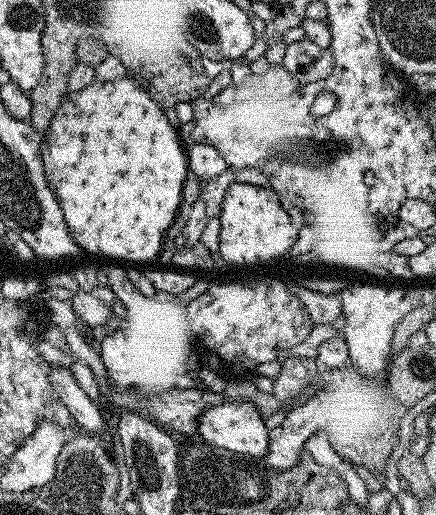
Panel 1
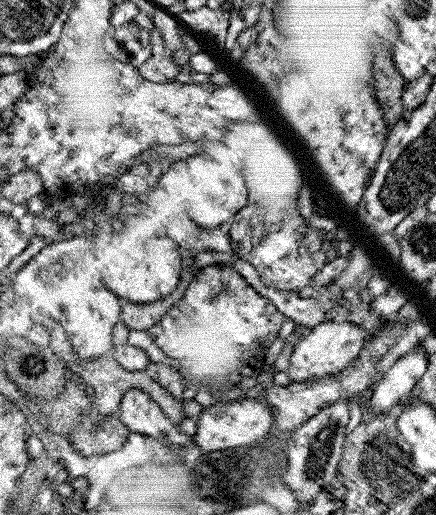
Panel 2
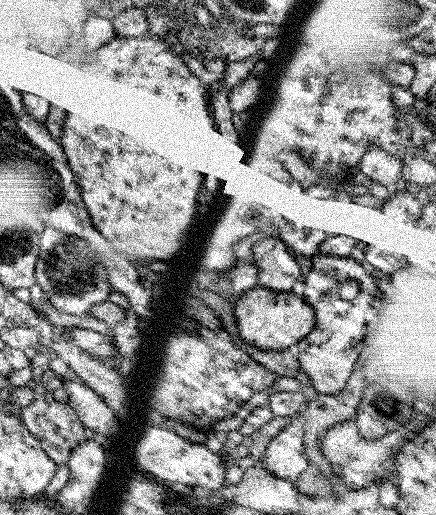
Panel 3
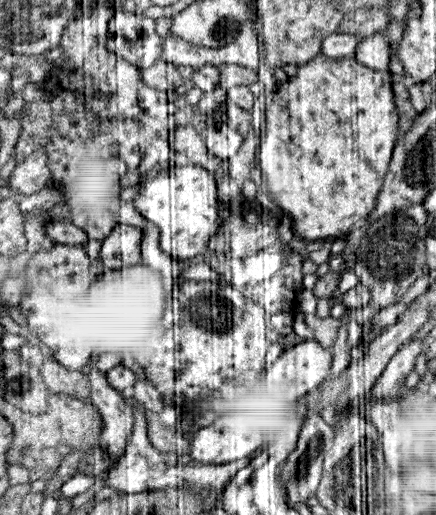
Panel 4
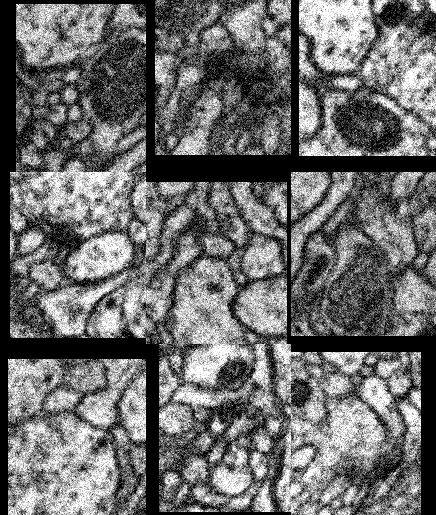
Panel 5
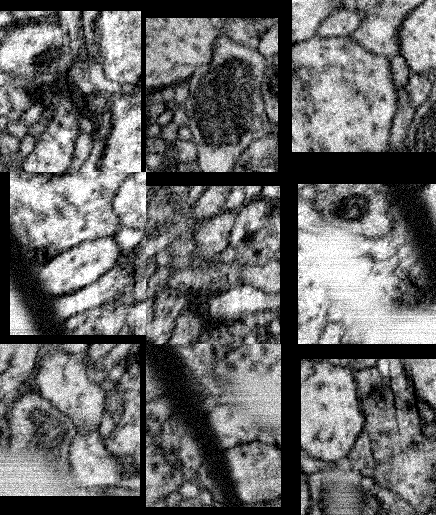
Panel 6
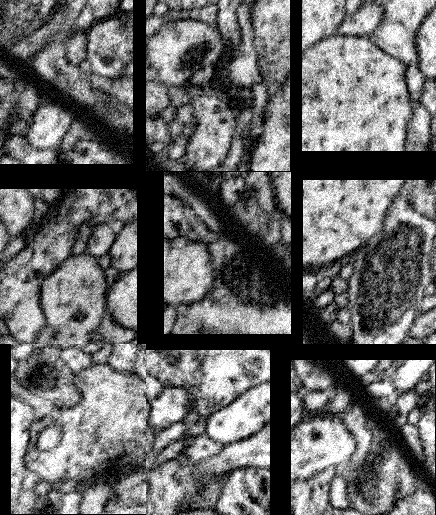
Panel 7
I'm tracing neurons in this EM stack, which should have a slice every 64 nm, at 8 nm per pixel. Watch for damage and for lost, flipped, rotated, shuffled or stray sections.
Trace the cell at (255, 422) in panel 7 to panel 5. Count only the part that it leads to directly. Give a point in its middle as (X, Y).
(106, 255)

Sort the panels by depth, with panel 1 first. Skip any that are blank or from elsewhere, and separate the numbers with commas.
1, 2, 3, 4, 5, 6, 7

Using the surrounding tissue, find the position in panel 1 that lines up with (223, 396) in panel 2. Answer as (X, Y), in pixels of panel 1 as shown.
(235, 393)

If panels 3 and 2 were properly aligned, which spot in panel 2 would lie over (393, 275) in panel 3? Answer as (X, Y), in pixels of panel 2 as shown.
(0, 267)

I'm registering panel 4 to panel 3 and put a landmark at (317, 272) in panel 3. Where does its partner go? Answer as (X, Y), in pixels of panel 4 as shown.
(79, 256)

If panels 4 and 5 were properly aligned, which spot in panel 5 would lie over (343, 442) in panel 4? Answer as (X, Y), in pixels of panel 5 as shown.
(342, 262)

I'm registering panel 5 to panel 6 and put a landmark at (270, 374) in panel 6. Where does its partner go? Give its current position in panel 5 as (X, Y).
(314, 10)

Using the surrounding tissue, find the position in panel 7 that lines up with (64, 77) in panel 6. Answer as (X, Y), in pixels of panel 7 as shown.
(217, 69)

